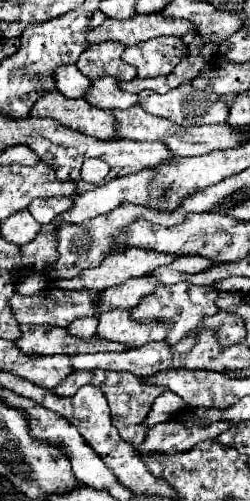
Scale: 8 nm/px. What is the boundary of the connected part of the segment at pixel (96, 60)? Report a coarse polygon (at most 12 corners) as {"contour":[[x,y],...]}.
{"contour":[[98,43],[76,65],[88,79],[102,75],[116,81],[136,77],[122,61],[126,47]]}

